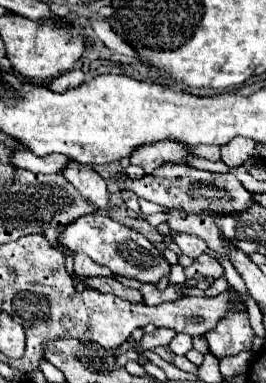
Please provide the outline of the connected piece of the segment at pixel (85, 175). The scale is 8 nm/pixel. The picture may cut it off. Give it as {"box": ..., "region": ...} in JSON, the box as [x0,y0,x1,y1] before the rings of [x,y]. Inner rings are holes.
{"box":[63,160,109,210],"region":[[[69,160],[67,168],[63,168],[63,176],[81,192],[81,196],[91,200],[97,206],[97,210],[109,210],[107,184],[91,166]]]}

